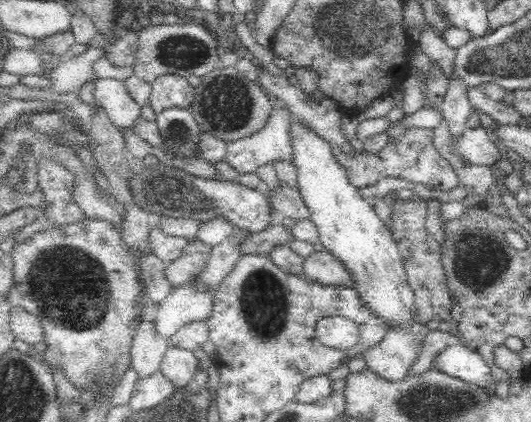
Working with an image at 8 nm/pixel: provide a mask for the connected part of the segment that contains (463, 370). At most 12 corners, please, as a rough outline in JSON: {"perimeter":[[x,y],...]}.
{"perimeter":[[452,344],[436,369],[479,388],[494,388],[478,352]]}

